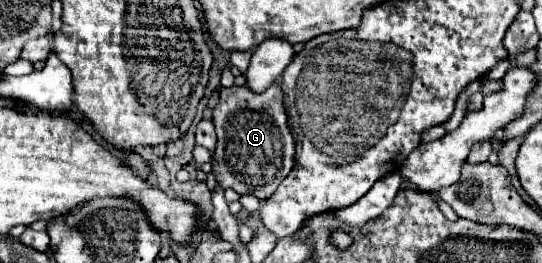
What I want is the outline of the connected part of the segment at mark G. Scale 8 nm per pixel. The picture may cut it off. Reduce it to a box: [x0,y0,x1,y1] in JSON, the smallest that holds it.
[212,84,296,198]

